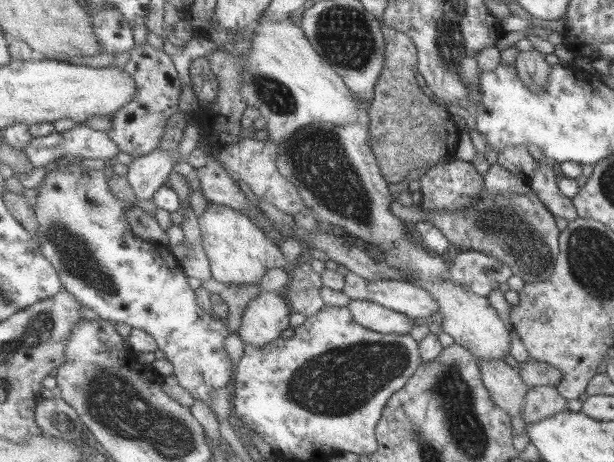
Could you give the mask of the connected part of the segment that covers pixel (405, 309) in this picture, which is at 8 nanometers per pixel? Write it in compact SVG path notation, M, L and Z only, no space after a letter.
M354 273L344 275L345 296L350 300L367 300L382 305L418 322L438 311L438 303L425 289L405 280L367 281Z

